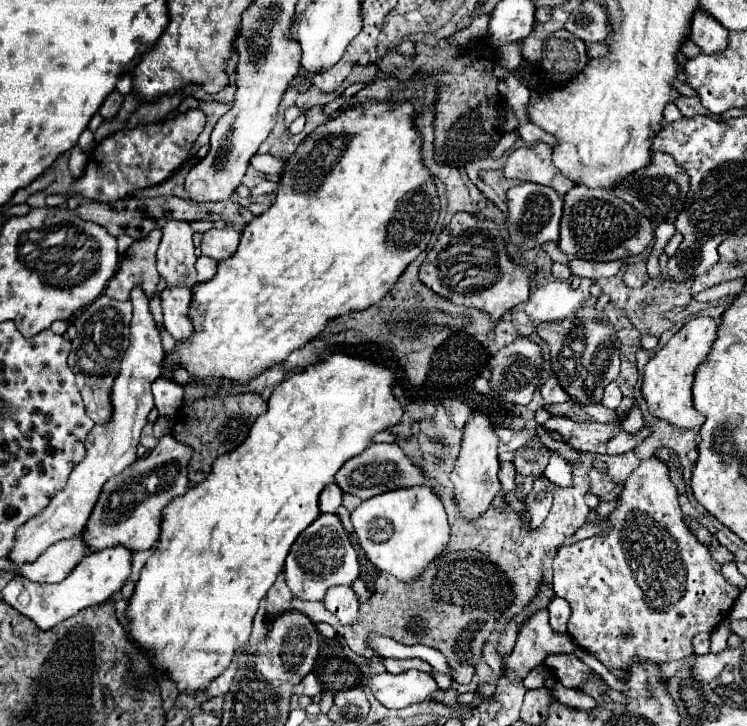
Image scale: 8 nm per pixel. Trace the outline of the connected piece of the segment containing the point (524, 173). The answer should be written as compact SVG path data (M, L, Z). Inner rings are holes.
M546 143L522 145L508 155L502 173L506 179L548 185L560 195L566 195L574 187L574 183L570 179L564 179L556 171L556 167L550 161L550 153L552 153L552 147Z

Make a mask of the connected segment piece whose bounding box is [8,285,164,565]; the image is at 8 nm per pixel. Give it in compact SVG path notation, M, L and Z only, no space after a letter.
M136 285L132 289L130 301L134 305L132 323L130 323L132 325L130 347L128 347L128 351L120 363L120 375L116 377L116 383L112 385L112 407L114 407L112 423L94 425L94 429L88 435L88 455L84 457L84 461L80 461L76 465L66 487L52 497L50 505L40 515L36 515L24 527L20 527L22 531L18 531L16 543L8 555L16 565L22 565L26 561L34 561L52 543L58 543L62 539L78 535L86 527L104 483L108 479L112 479L114 475L118 475L120 471L124 471L128 465L132 465L138 459L136 445L140 439L140 431L146 425L148 413L154 407L150 385L154 383L154 379L160 377L160 363L164 361L164 349L162 349L156 321L150 313L148 297L140 289L140 285Z

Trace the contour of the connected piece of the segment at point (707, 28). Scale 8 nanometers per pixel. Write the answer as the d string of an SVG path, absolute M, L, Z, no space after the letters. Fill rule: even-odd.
M698 9L692 21L690 39L702 49L702 53L720 53L728 47L728 29L724 29L712 15Z

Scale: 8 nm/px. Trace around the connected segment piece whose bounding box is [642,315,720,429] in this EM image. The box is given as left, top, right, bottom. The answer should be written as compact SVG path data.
M696 315L692 317L682 329L678 329L672 339L646 363L644 367L644 381L642 381L642 395L648 403L648 409L660 417L670 421L676 427L700 427L704 417L694 409L692 403L692 383L696 377L698 367L708 359L710 347L716 339L720 319Z

